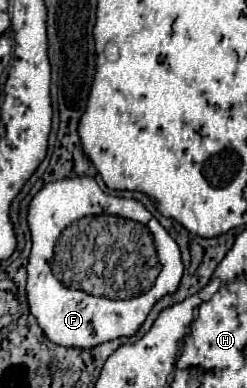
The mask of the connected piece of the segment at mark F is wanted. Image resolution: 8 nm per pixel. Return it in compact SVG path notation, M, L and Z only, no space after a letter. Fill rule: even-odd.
M75 176L75 178L65 178L65 180L57 180L57 182L49 182L45 184L31 200L29 204L29 212L27 212L27 224L31 230L31 254L29 254L29 262L27 262L27 302L29 302L29 310L35 316L37 324L41 326L41 330L45 332L45 336L59 344L59 346L73 346L73 348L93 348L97 344L115 340L115 338L129 338L135 336L137 330L141 328L141 324L145 322L147 314L151 312L151 308L155 306L157 300L161 300L167 294L173 294L179 286L179 280L183 276L183 262L181 262L181 254L179 254L179 246L177 242L171 238L171 234L157 222L157 218L135 198L113 198L107 196L99 184L93 178L87 176ZM93 212L117 212L117 216L129 218L141 224L149 224L149 230L153 232L155 238L155 247L157 256L155 256L155 268L147 266L149 274L145 274L141 268L141 274L131 274L131 296L129 298L108 298L96 297L86 292L69 292L69 288L61 288L61 284L57 284L57 280L53 280L53 272L49 272L49 260L53 258L53 240L57 240L57 236L61 234L61 228L65 228L65 224L71 224L73 220L79 220L85 216L93 216Z

